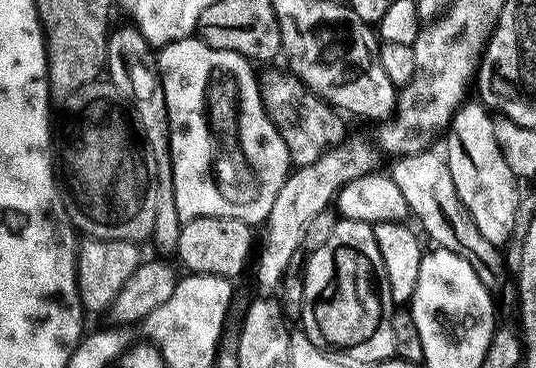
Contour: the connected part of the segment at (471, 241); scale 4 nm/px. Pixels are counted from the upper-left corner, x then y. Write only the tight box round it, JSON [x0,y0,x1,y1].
[390,151,508,274]

